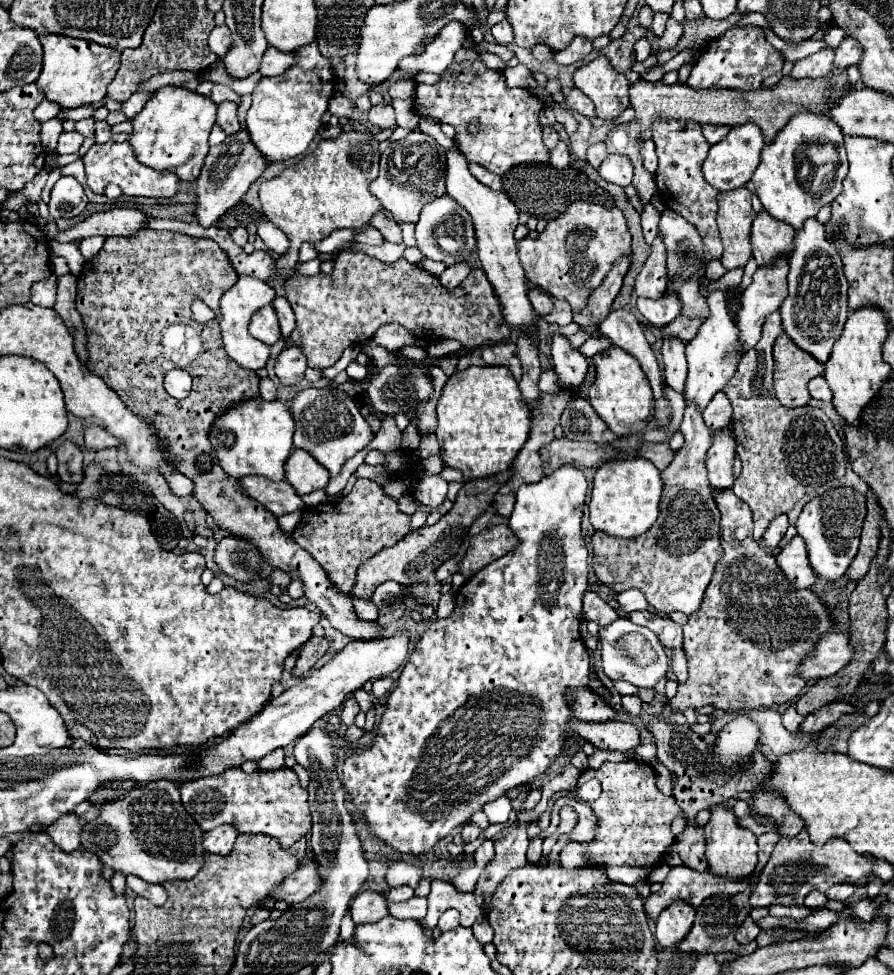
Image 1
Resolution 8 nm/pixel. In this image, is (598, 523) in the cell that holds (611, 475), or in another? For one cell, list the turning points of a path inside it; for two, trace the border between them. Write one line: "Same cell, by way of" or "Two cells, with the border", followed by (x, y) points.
Same cell, by way of (612, 507)

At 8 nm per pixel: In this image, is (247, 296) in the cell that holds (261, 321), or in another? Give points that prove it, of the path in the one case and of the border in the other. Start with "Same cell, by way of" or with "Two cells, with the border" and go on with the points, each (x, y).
Two cells, with the border (271, 346), (254, 338), (250, 334), (249, 325), (252, 316), (261, 307), (272, 303)

